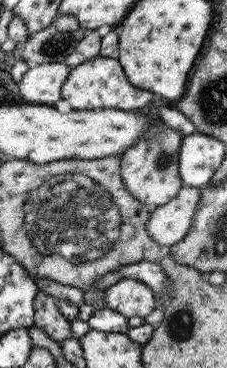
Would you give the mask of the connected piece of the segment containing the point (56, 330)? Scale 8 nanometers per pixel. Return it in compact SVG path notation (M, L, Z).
M43 291L35 298L35 326L43 329L58 344L73 336L71 321L60 312L58 299Z

